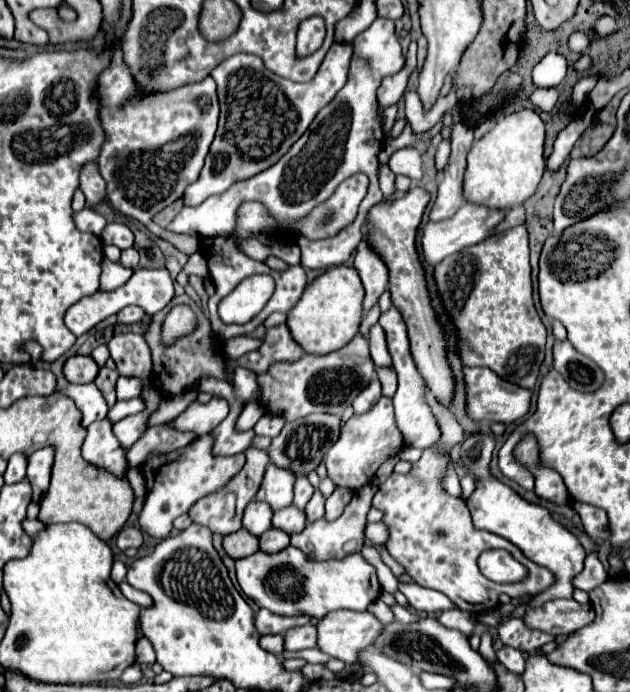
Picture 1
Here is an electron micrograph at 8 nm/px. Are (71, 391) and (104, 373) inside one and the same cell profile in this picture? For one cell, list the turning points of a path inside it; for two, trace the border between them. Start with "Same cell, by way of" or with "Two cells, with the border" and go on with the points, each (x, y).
Two cells, with the border (93, 382), (103, 394), (110, 408)

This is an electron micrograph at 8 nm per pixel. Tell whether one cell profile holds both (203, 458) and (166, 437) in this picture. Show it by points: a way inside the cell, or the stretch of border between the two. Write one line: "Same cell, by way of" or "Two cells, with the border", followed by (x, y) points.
Two cells, with the border (142, 466), (153, 455), (161, 456), (168, 452), (182, 449), (190, 445), (198, 437)

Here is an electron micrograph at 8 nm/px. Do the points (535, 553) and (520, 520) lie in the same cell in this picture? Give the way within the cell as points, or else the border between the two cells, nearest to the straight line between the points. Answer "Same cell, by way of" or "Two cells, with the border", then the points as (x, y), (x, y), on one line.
Same cell, by way of (520, 537)

